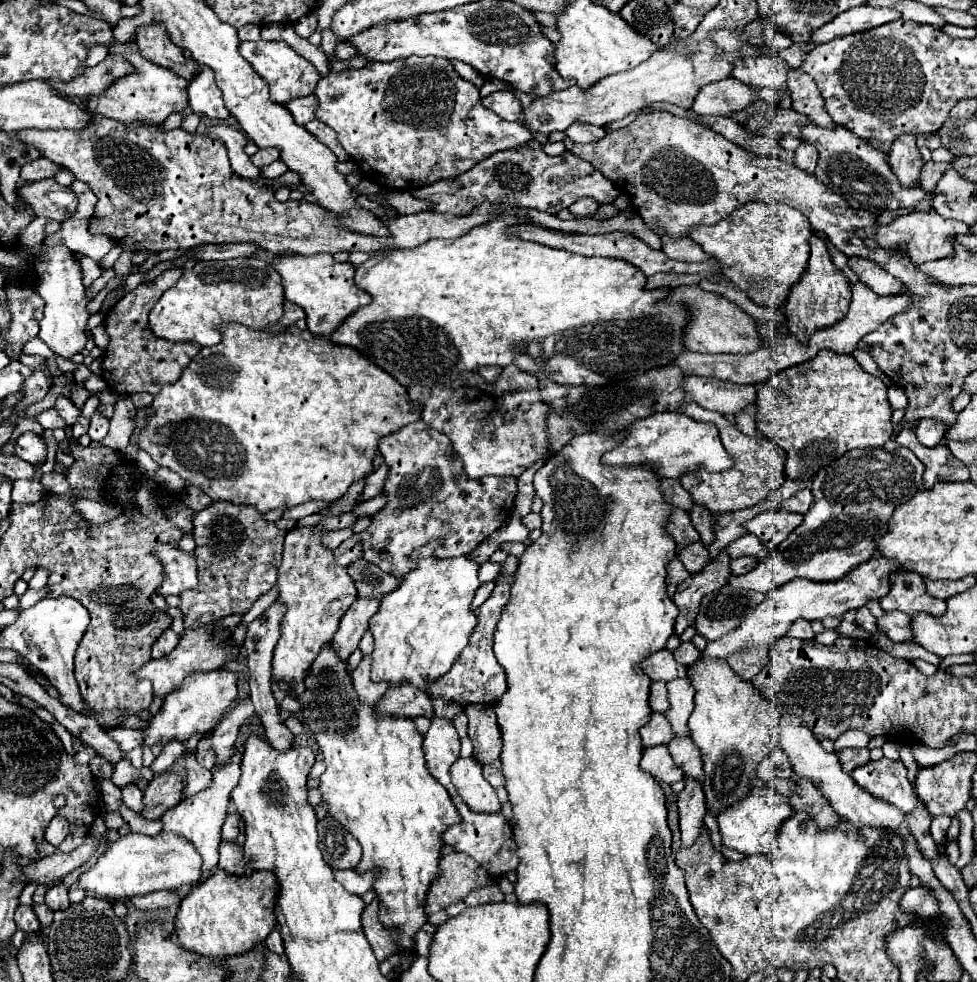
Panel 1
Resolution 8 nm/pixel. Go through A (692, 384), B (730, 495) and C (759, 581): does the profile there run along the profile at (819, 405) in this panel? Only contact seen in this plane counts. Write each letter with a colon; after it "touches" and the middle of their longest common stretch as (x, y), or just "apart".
A: touches (756, 394)
B: touches (785, 452)
C: touches (848, 451)

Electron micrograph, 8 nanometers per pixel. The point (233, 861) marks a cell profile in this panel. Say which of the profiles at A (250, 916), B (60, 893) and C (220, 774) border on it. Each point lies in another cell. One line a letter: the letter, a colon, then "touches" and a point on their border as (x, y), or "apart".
A: touches (232, 874)
B: apart
C: touches (218, 855)

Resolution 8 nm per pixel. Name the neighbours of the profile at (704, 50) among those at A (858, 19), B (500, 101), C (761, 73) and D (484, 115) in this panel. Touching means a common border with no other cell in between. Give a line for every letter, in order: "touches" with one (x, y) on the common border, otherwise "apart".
A: apart
B: touches (520, 114)
C: touches (732, 65)
D: touches (525, 127)

